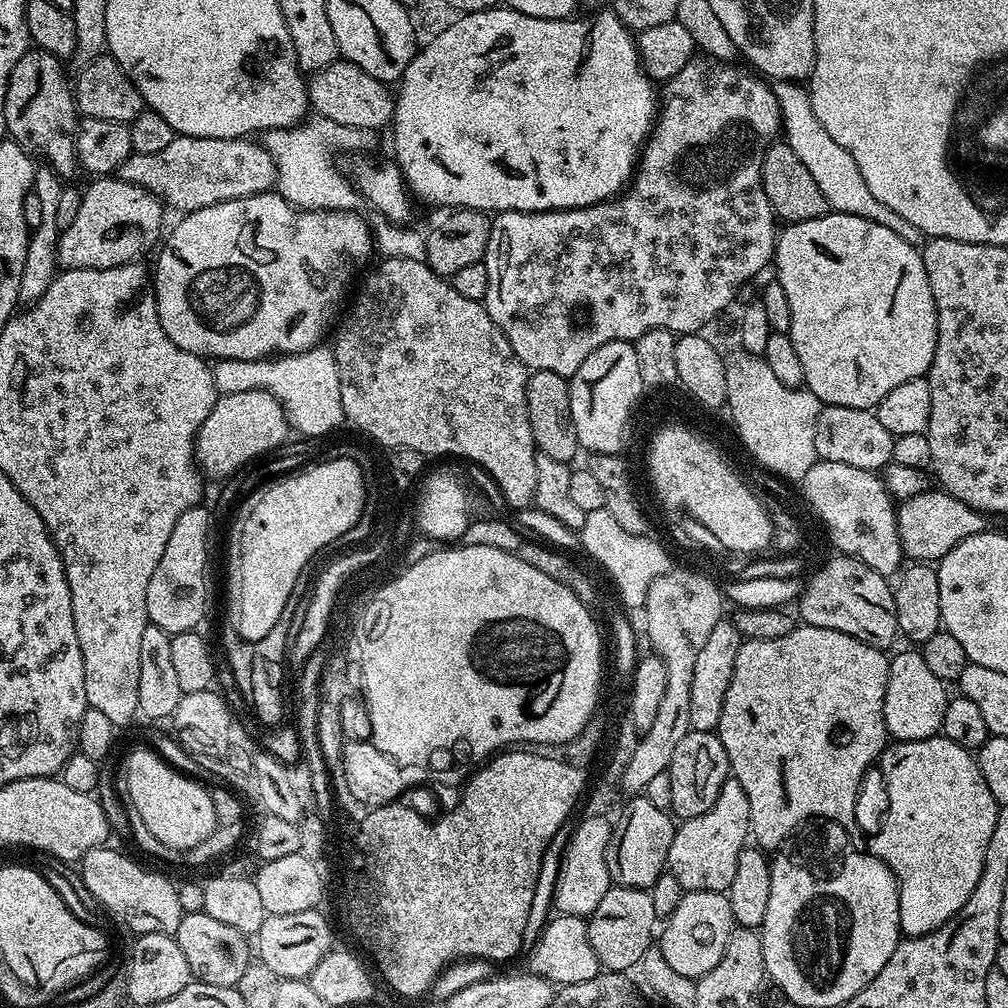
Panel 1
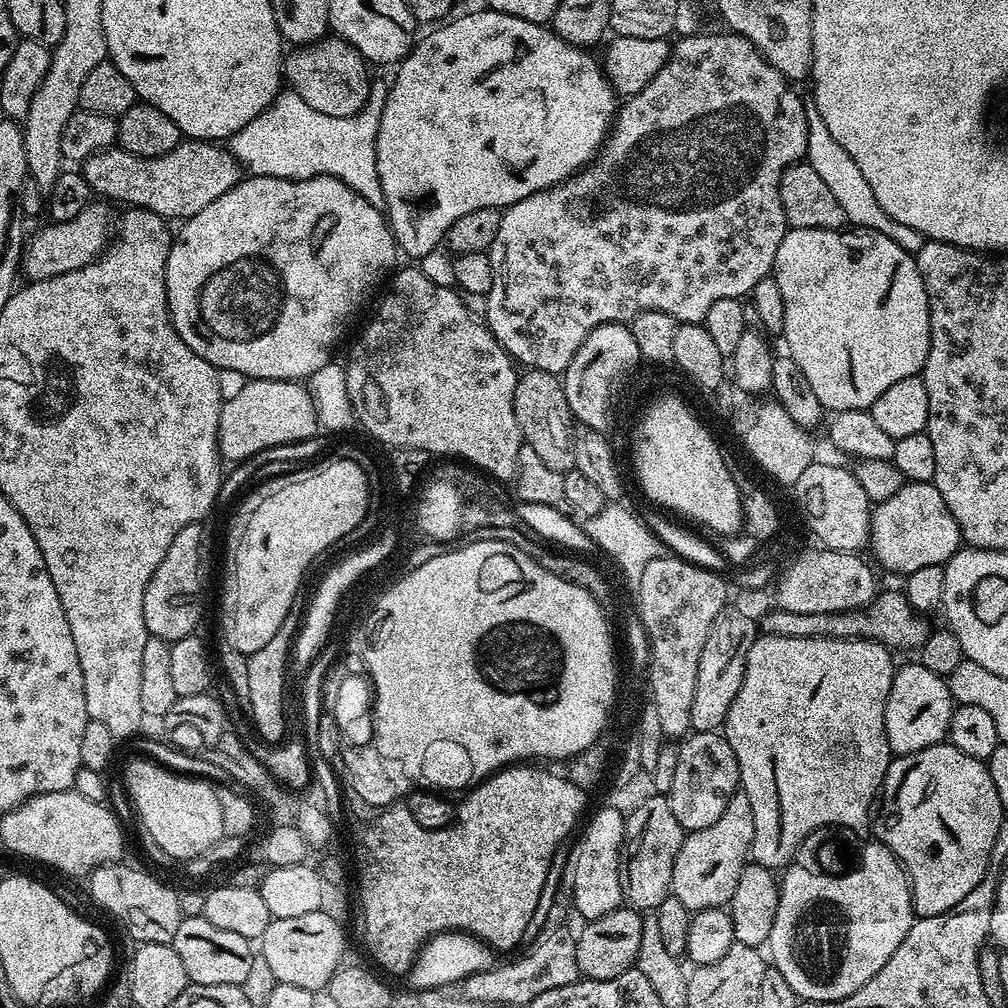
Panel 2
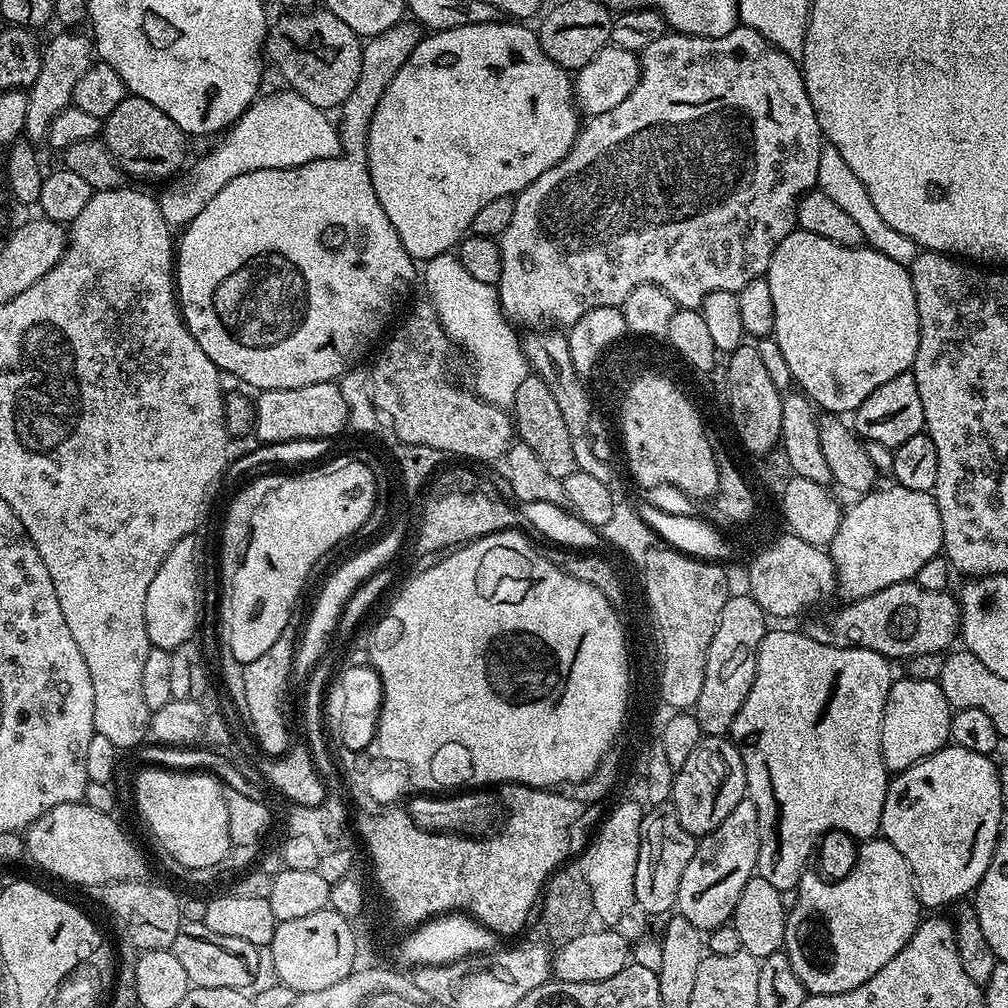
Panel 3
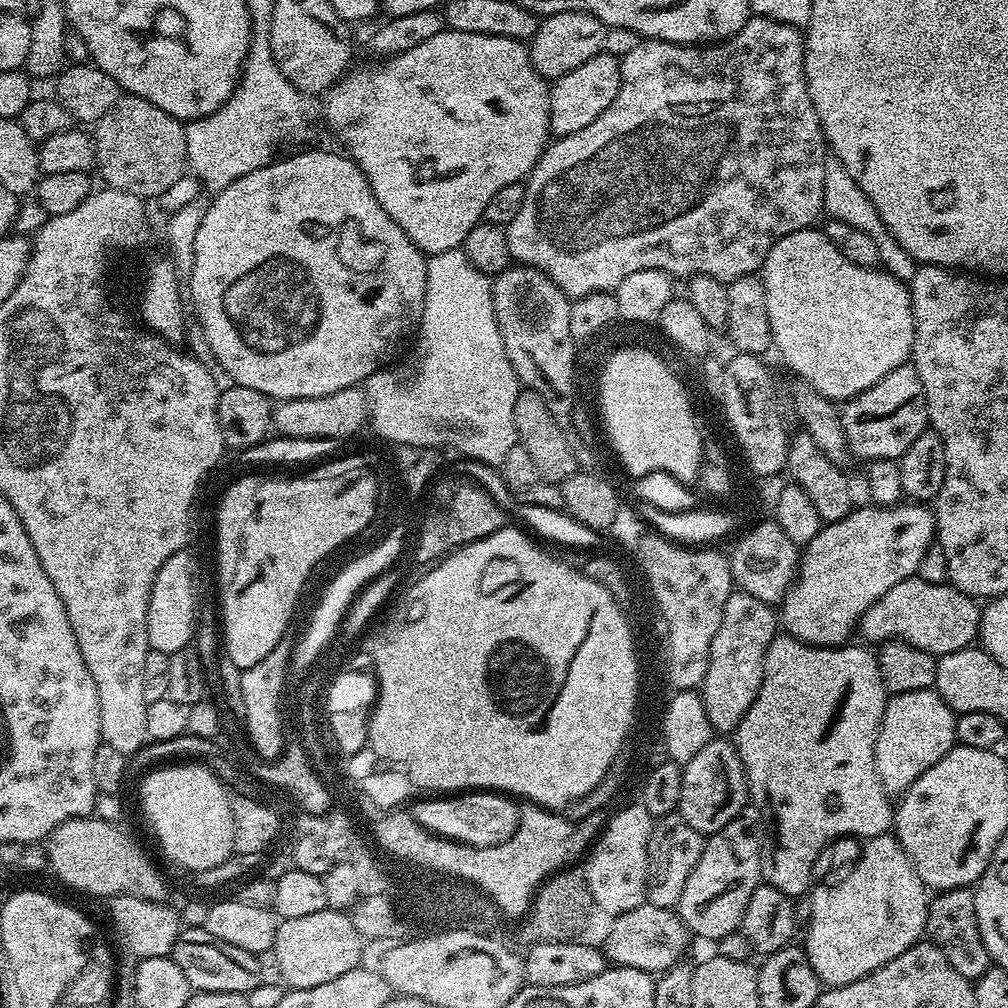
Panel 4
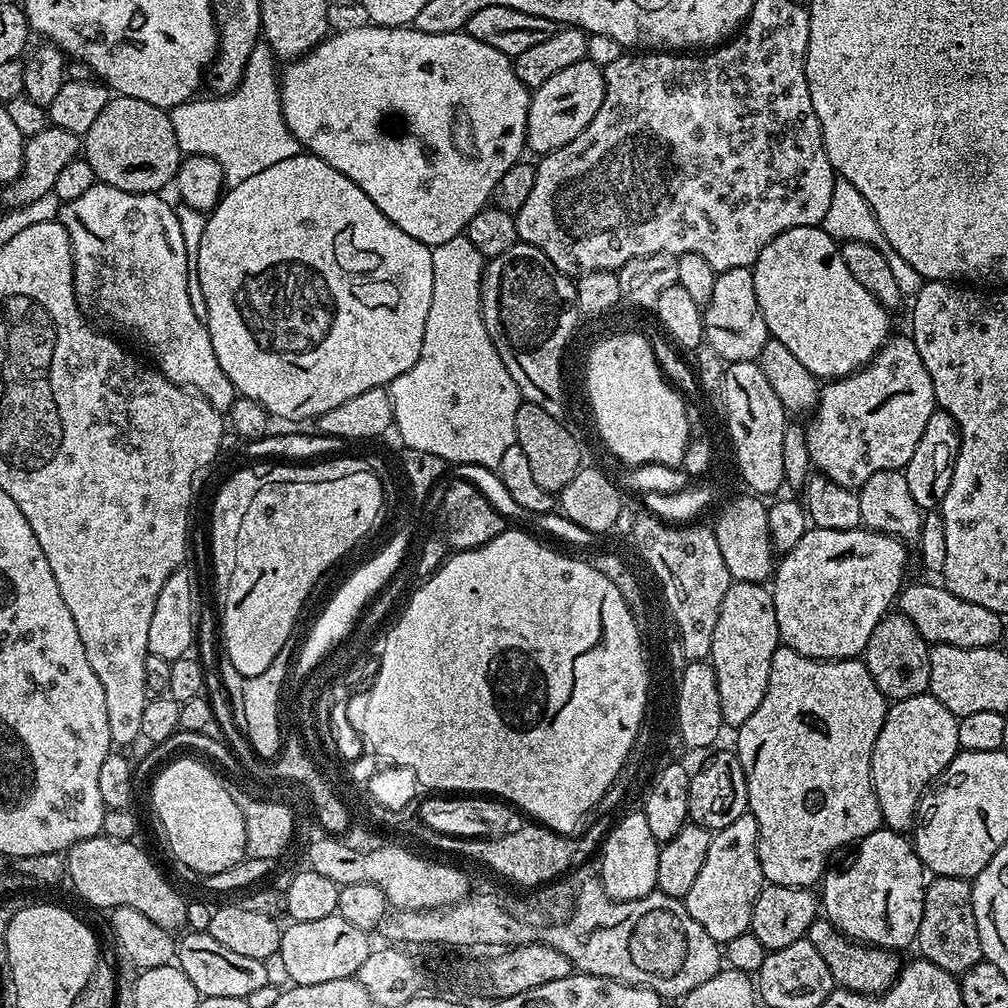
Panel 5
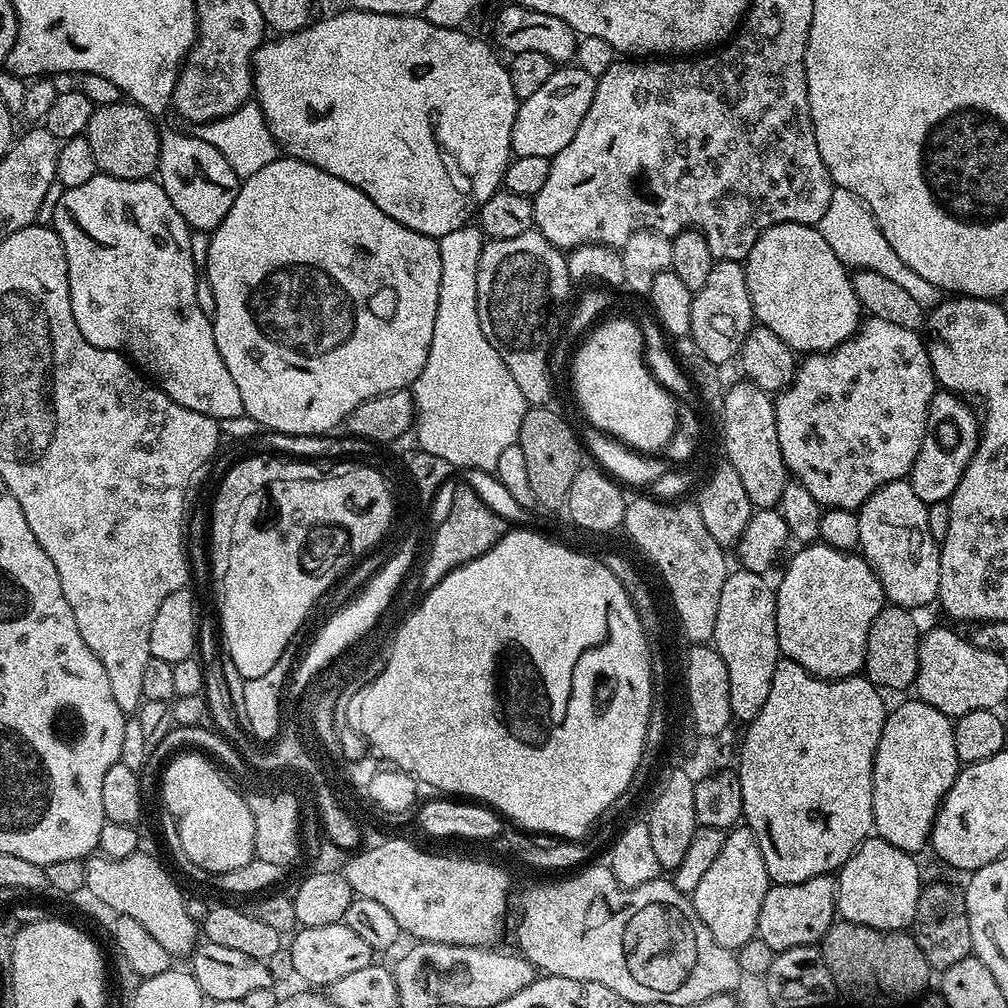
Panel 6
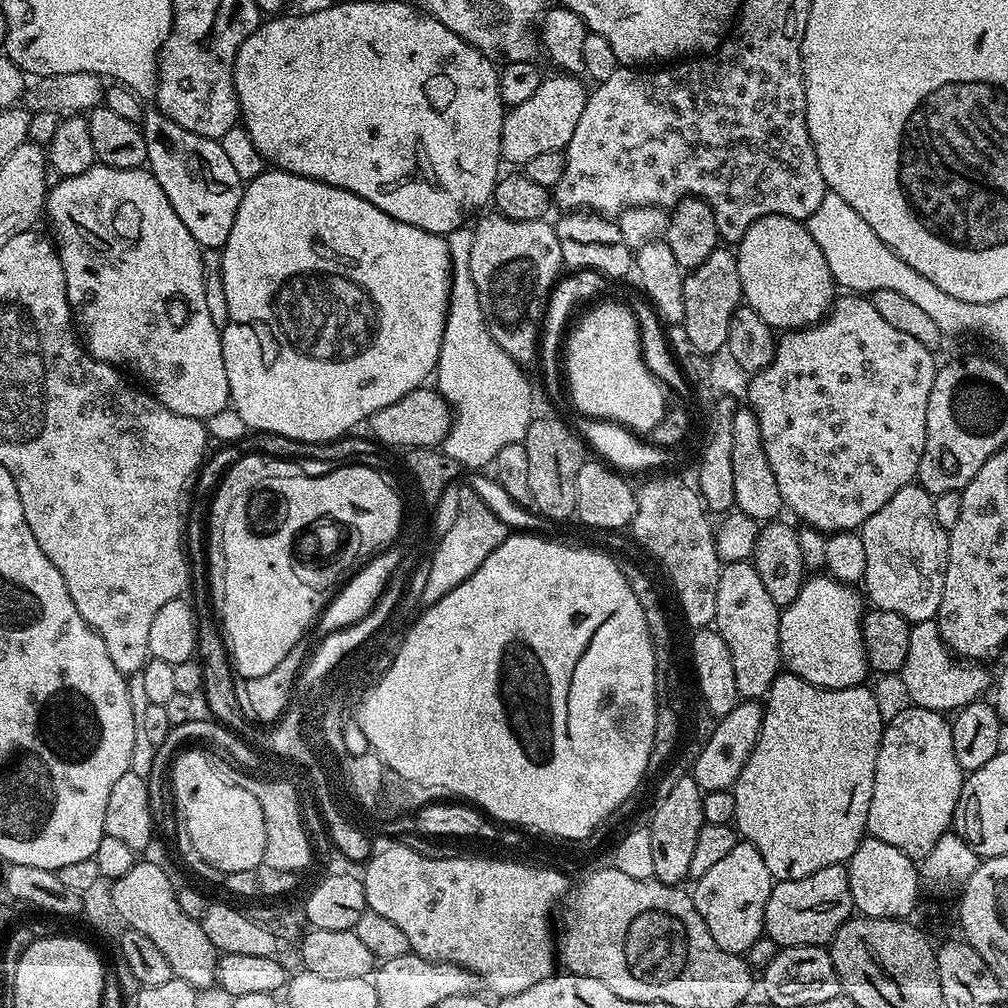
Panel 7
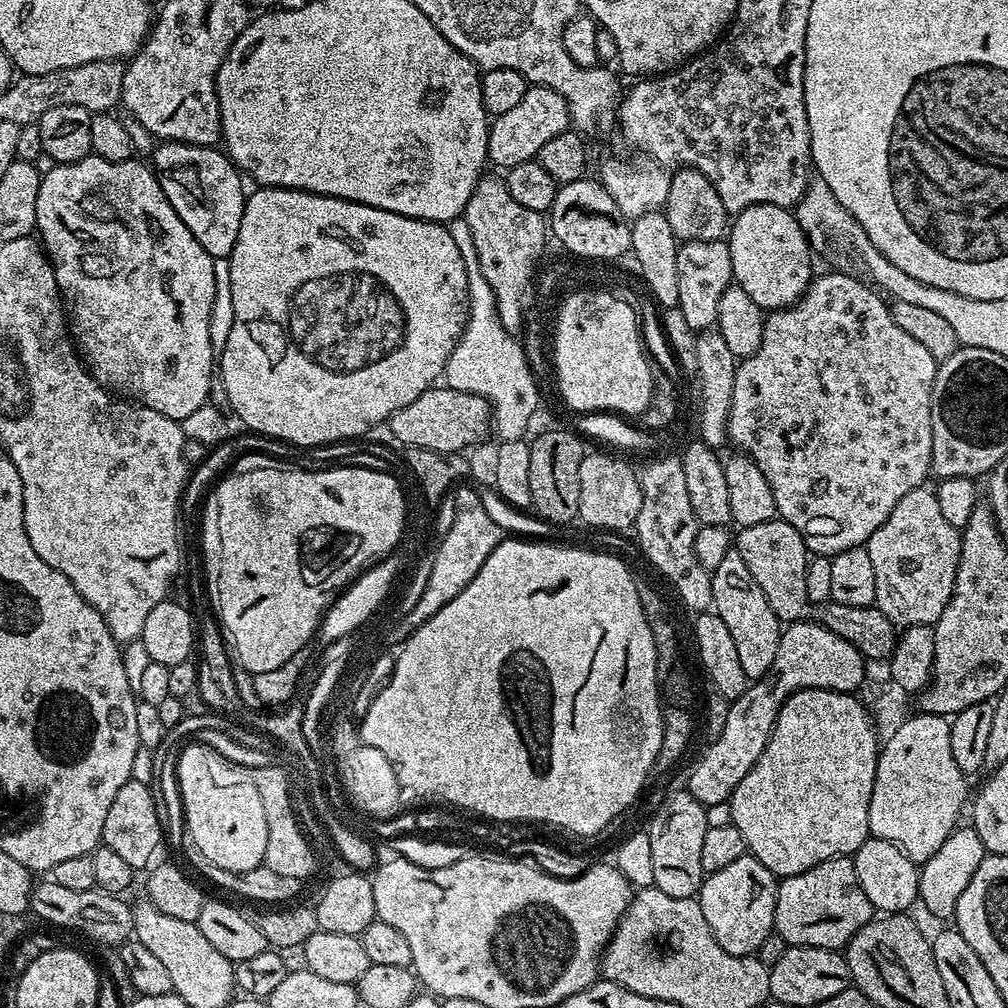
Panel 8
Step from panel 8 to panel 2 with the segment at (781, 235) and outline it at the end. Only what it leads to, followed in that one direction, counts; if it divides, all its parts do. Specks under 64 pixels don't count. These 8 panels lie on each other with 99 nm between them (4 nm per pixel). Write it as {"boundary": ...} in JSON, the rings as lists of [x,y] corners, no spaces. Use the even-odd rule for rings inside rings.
{"boundary":[[[853,227],[851,230],[802,230],[801,228],[789,228],[786,235],[782,238],[782,246],[778,246],[774,275],[778,282],[778,290],[782,290],[782,302],[786,302],[786,322],[784,323],[782,339],[788,343],[788,348],[786,348],[787,355],[792,356],[794,362],[798,362],[802,374],[806,374],[806,379],[810,381],[810,387],[814,389],[814,394],[818,394],[818,402],[829,413],[835,414],[838,412],[849,412],[850,410],[863,412],[871,409],[872,404],[878,402],[878,398],[882,398],[882,394],[886,394],[886,390],[890,390],[890,386],[894,386],[894,382],[902,382],[902,378],[920,376],[923,373],[926,354],[930,350],[930,310],[928,309],[928,299],[926,298],[926,286],[922,282],[922,274],[918,274],[915,255],[906,250],[902,250],[902,246],[898,246],[898,242],[893,242],[890,238],[886,238],[886,234],[878,234],[869,228],[858,227]]]}

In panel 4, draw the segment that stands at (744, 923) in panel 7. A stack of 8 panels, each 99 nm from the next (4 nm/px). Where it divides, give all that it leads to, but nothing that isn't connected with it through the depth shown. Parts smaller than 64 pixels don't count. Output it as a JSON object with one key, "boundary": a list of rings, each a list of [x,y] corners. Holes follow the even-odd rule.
{"boundary":[[[755,803],[745,804],[744,809],[734,819],[722,826],[722,830],[711,833],[705,839],[702,858],[698,858],[698,866],[694,866],[678,905],[680,920],[688,927],[693,937],[701,936],[704,940],[715,942],[740,928],[742,918],[746,914],[746,902],[750,902],[750,894],[754,894],[754,890],[762,883],[760,839],[764,836],[764,820],[759,811],[761,812],[761,809]]]}

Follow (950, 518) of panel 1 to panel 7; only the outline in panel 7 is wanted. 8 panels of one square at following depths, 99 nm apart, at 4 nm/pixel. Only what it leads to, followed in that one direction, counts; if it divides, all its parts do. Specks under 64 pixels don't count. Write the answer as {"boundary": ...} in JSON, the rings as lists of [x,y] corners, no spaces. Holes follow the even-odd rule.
{"boundary":[[[827,574],[805,579],[798,596],[780,613],[780,658],[787,671],[819,688],[858,688],[867,681],[870,669],[862,638],[866,600],[856,591]]]}

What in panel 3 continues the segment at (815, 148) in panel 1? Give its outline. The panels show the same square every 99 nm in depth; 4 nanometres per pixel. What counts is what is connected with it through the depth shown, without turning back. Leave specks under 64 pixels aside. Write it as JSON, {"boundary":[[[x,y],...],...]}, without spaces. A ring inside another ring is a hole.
{"boundary":[[[821,147],[816,182],[819,191],[824,192],[837,206],[842,206],[842,210],[846,210],[848,217],[854,218],[855,224],[862,229],[864,244],[867,247],[878,250],[882,254],[886,254],[886,258],[894,258],[894,262],[905,266],[910,266],[914,262],[914,258],[918,258],[922,249],[913,240],[906,238],[906,234],[898,234],[898,230],[894,230],[894,226],[888,225],[883,220],[882,214],[878,214],[877,208],[874,207],[874,202],[870,202],[870,194],[866,194],[866,186],[862,186],[858,174],[854,174],[854,170],[850,170],[846,158],[842,158],[842,154],[838,154],[836,148]]]}

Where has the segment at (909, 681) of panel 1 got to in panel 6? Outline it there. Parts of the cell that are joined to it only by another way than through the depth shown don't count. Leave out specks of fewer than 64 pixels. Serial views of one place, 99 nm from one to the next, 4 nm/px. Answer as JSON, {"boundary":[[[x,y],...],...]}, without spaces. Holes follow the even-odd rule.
{"boundary":[[[919,698],[911,699],[884,718],[872,767],[872,826],[890,846],[916,854],[929,843],[936,811],[962,765],[954,750],[953,721]]]}

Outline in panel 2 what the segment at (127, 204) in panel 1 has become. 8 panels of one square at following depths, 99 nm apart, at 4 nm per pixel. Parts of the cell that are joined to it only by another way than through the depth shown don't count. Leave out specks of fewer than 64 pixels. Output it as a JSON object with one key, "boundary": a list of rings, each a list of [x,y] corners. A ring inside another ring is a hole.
{"boundary":[[[104,202],[90,203],[86,210],[82,210],[82,214],[70,218],[70,222],[48,222],[41,232],[36,232],[33,236],[31,233],[30,239],[22,249],[23,275],[25,272],[29,281],[45,280],[70,274],[70,270],[78,270],[90,262],[99,260],[114,232],[114,216],[112,220],[112,212],[107,207],[111,208]]]}

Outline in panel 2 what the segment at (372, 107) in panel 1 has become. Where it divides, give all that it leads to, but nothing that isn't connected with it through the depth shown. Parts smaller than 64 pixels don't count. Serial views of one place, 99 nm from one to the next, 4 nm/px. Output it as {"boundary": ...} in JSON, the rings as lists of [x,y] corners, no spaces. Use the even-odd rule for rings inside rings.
{"boundary":[[[332,34],[317,40],[315,44],[293,47],[284,57],[283,79],[287,87],[296,92],[307,106],[312,106],[321,114],[346,118],[365,108],[370,81],[367,70],[366,61],[360,52]]]}

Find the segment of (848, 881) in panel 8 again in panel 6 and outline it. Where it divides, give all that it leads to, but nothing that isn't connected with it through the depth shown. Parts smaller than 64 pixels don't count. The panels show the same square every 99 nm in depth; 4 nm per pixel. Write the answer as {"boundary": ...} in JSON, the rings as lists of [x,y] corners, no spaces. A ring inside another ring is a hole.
{"boundary":[[[831,875],[815,876],[797,884],[772,884],[766,898],[762,898],[762,910],[758,910],[756,936],[776,953],[816,946],[837,916],[836,880]]]}

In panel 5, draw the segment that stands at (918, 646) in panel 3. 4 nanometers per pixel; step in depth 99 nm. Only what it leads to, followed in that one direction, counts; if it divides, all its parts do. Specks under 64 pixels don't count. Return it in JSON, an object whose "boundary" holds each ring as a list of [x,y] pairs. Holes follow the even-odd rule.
{"boundary":[[[940,582],[910,584],[900,589],[898,611],[910,618],[914,626],[918,626],[918,634],[922,634],[929,645],[994,648],[1001,643],[1005,621],[999,612],[986,610],[986,606],[974,606],[974,602],[966,602],[966,598],[958,598],[958,594],[954,594]]]}

